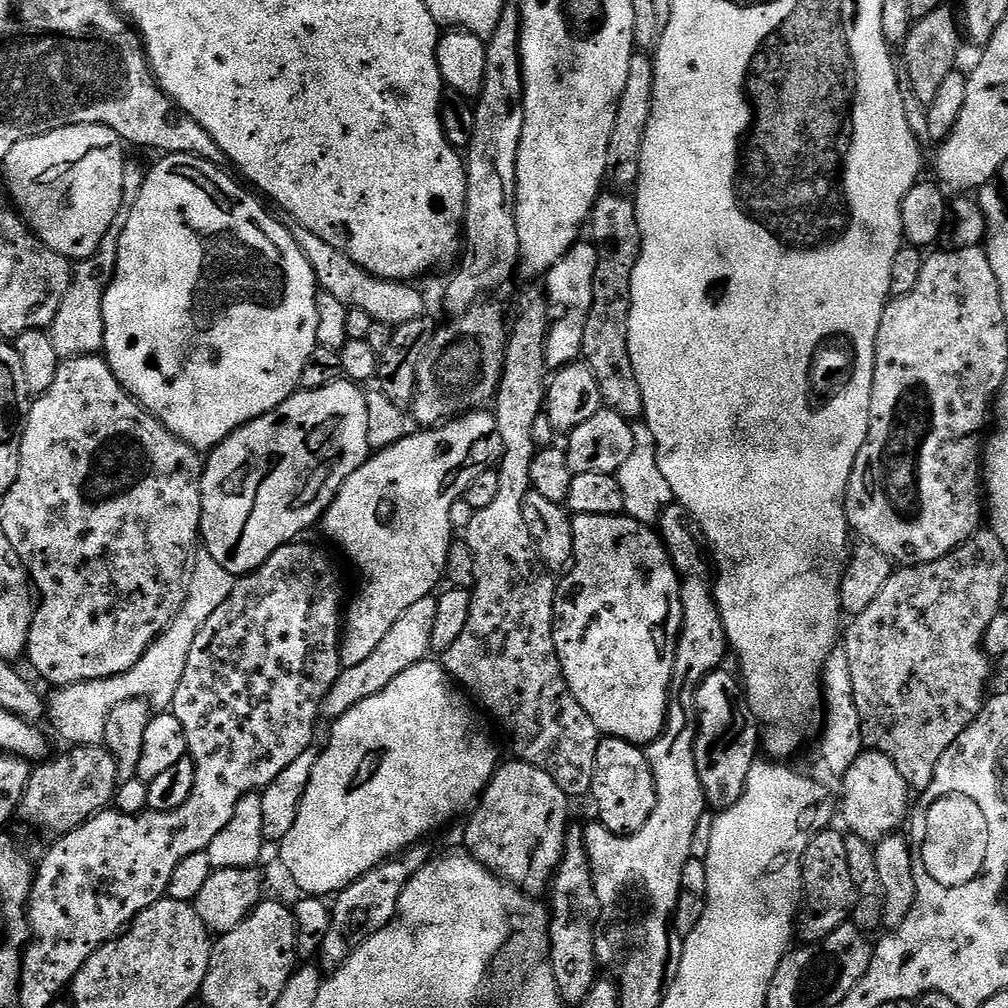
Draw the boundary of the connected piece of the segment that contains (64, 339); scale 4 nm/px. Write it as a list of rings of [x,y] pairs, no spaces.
[[[110,234],[103,240],[93,256],[79,261],[73,267],[72,281],[58,306],[58,314],[54,314],[54,322],[50,329],[54,350],[60,358],[94,356],[104,351],[102,306],[108,285],[112,283],[112,277],[116,275],[117,243],[117,237]]]

